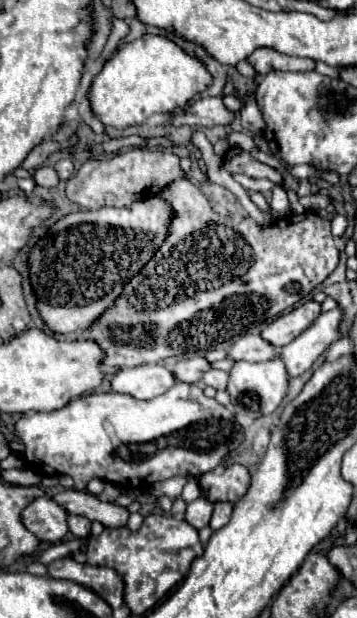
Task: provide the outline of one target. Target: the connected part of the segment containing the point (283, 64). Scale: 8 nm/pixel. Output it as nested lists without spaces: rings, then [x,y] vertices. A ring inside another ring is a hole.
[[[257,48],[249,58],[249,64],[255,66],[257,74],[267,74],[269,70],[289,70],[289,72],[305,72],[315,70],[315,62],[307,58],[295,58],[281,52],[275,52],[273,48]]]

